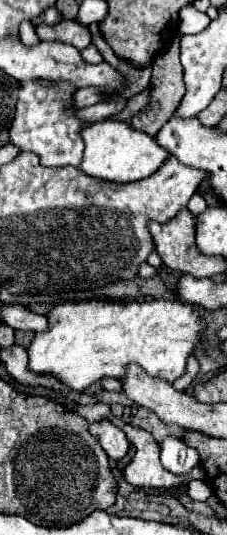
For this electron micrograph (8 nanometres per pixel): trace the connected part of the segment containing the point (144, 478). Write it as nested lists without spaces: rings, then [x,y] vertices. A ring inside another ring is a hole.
[[[110,416],[110,420],[120,430],[126,432],[128,442],[136,448],[136,454],[134,454],[132,462],[124,468],[124,478],[134,488],[142,488],[142,490],[150,490],[150,488],[172,488],[172,486],[178,486],[182,482],[190,482],[192,478],[204,478],[204,472],[202,472],[200,466],[196,466],[190,476],[170,474],[160,464],[160,458],[158,458],[160,446],[158,446],[158,442],[154,442],[152,434],[148,434],[142,428],[130,426],[130,424],[126,424],[124,420],[120,420],[116,416]]]

